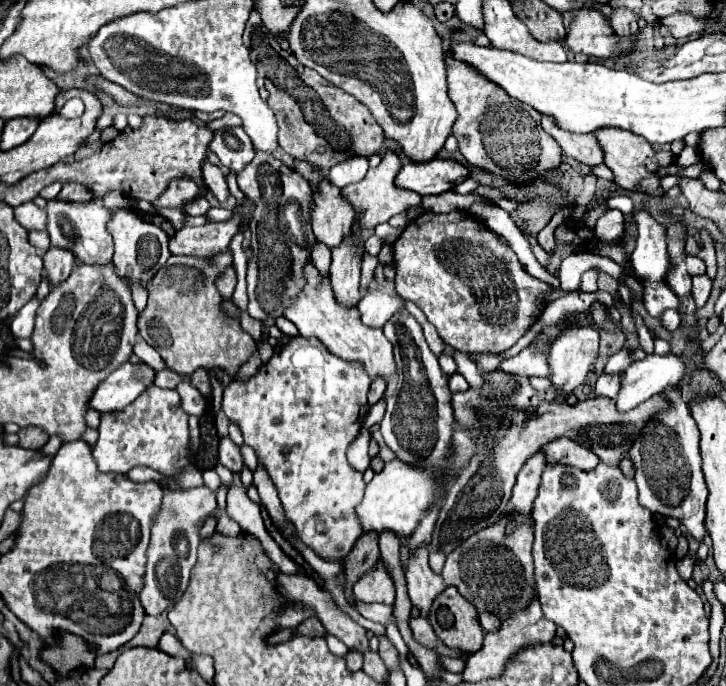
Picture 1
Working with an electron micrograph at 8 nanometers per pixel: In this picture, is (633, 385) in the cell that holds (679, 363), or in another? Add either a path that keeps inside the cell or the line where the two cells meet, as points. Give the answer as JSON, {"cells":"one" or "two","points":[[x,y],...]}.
{"cells":"one","points":[[656,374]]}

